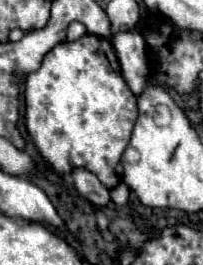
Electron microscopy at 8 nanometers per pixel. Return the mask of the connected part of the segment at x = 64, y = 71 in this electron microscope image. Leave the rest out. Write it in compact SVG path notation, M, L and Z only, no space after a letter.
M85 34L51 48L41 68L26 76L25 110L29 136L55 172L67 174L83 166L108 189L119 184L123 176L121 154L137 120L137 98L129 92L113 44L107 38Z

